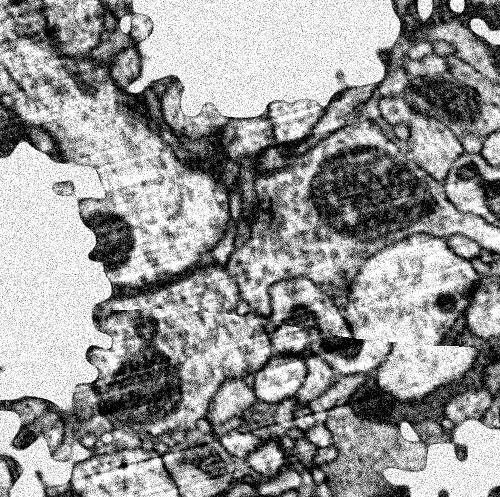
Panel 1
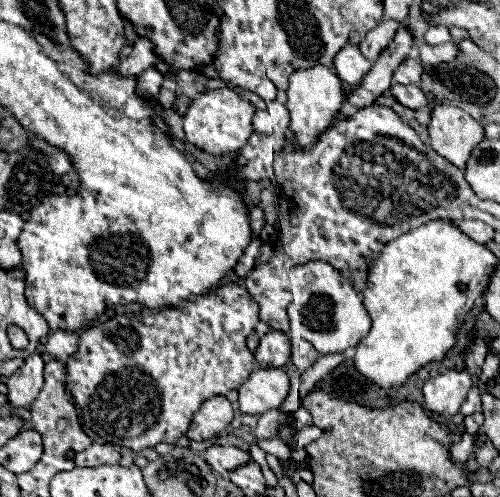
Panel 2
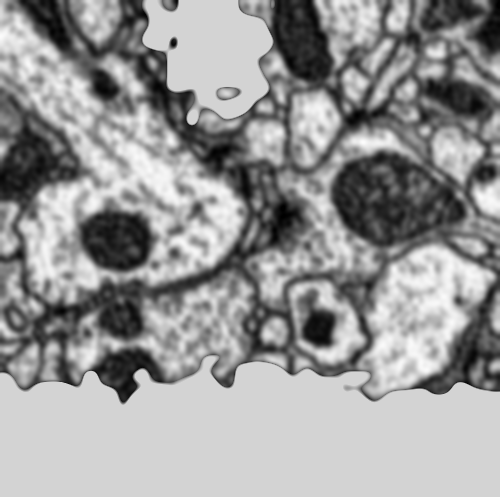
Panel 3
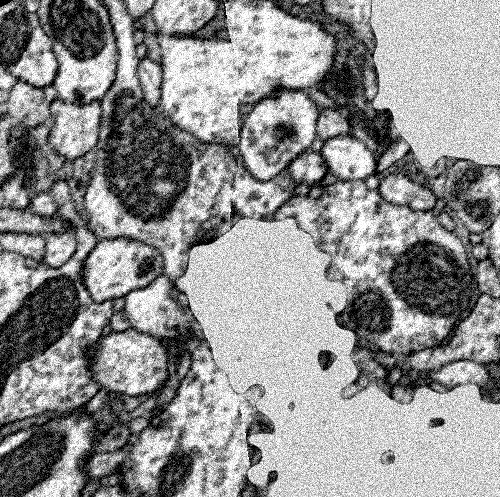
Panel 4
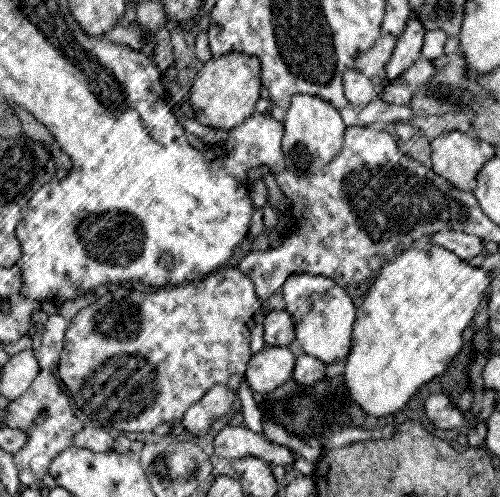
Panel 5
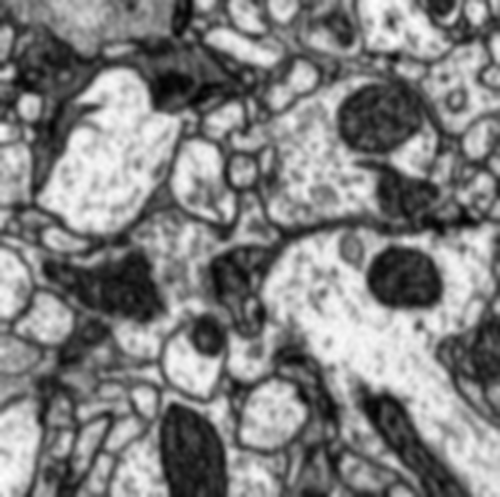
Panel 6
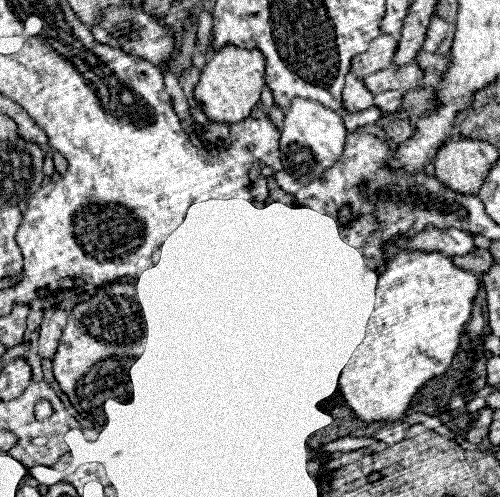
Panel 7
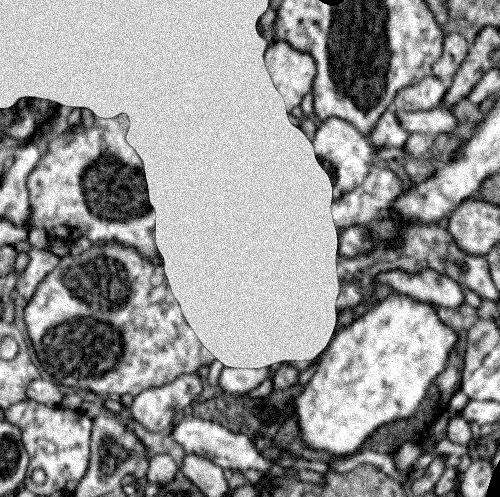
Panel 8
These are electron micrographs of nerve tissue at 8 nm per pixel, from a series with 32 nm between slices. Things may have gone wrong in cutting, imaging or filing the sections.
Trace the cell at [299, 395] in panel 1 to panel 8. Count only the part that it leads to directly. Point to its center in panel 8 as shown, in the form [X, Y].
[287, 376]

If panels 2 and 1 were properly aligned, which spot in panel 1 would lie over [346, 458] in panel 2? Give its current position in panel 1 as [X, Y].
[366, 477]

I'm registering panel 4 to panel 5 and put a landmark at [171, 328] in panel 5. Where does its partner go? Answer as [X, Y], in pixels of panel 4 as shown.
[355, 262]

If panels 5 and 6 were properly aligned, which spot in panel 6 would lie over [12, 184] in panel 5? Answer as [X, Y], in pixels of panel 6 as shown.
[496, 337]

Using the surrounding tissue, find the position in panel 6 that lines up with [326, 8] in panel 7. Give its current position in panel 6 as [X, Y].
[168, 485]

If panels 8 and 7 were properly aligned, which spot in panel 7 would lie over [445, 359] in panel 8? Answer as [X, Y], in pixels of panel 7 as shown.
[467, 304]

